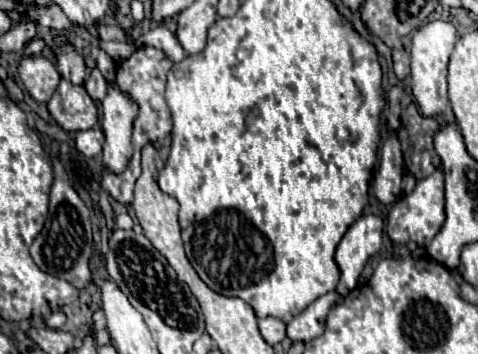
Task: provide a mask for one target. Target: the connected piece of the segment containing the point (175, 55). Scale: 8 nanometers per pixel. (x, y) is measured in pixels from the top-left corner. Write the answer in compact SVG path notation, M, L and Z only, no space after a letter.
M158 25L158 27L154 27L154 29L148 29L144 35L140 35L140 39L136 41L136 45L138 45L138 47L142 47L142 45L158 47L158 49L162 49L174 63L180 63L180 61L186 57L186 53L184 53L182 45L178 43L176 35L172 35L172 33L170 33L166 27L162 27L162 25Z

